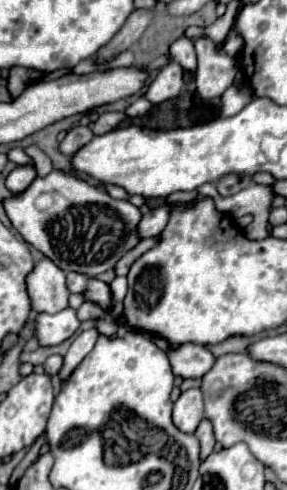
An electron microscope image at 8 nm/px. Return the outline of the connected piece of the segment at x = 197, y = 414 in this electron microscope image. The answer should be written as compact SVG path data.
M199 387L183 391L173 407L175 427L179 427L183 433L193 433L201 421L203 421L203 397Z

